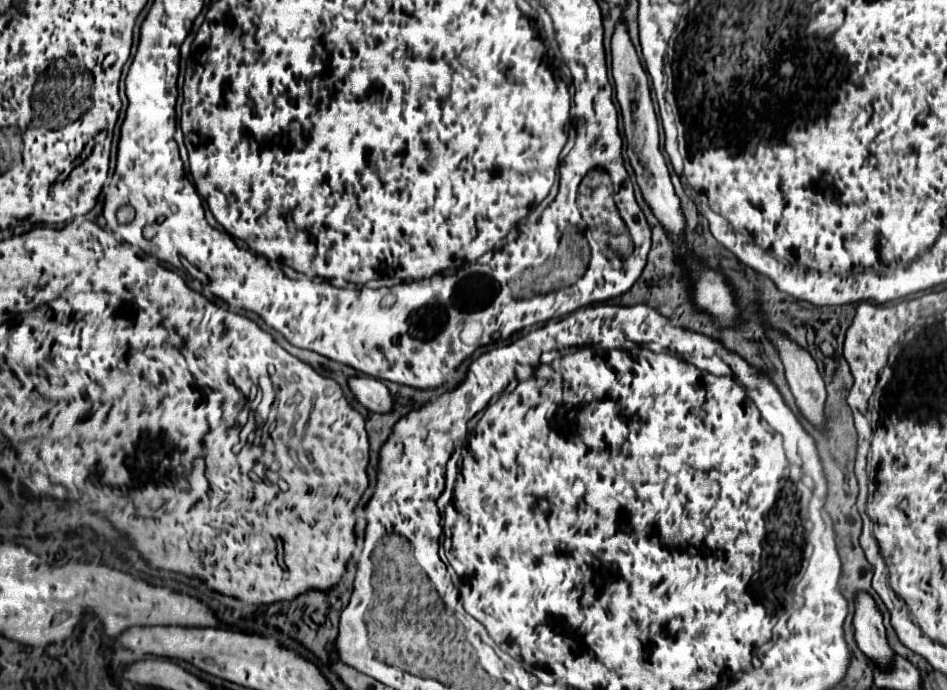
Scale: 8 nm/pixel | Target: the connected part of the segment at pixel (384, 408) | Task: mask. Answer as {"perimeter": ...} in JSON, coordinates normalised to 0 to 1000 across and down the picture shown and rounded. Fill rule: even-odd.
{"perimeter":[[[369,549],[369,561],[377,581],[385,587],[394,599],[413,599],[415,596],[415,581],[411,572],[411,564],[396,549]]]}

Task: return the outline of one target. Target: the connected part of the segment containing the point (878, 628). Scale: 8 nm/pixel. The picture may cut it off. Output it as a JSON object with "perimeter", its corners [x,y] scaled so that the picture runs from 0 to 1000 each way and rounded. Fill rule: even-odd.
{"perimeter":[[[916,857],[903,859],[903,894],[901,912],[907,941],[920,952],[926,964],[937,967],[945,943],[939,938],[932,909],[932,891],[924,874],[924,868]]]}

